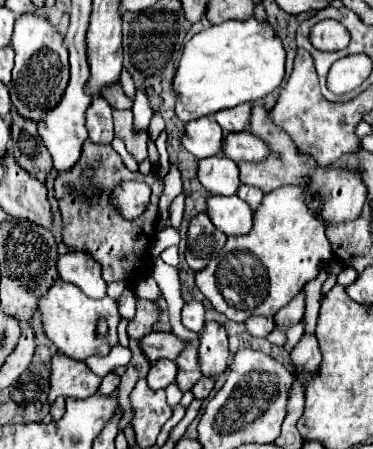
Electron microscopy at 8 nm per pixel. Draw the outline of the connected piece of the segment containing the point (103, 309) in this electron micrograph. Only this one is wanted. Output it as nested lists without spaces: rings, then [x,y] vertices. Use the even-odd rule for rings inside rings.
[[[56,280],[56,284],[50,288],[50,292],[46,292],[46,296],[40,300],[38,310],[42,312],[42,324],[44,324],[46,336],[68,358],[82,362],[90,356],[108,356],[108,352],[118,344],[116,326],[120,322],[120,314],[118,314],[116,300],[112,300],[110,296],[106,296],[102,300],[92,300],[78,286]],[[98,316],[104,316],[108,320],[110,330],[108,330],[106,338],[96,338],[96,334],[94,334]],[[80,332],[82,332],[82,336],[80,336]],[[98,344],[100,344],[100,350],[98,350]]]

